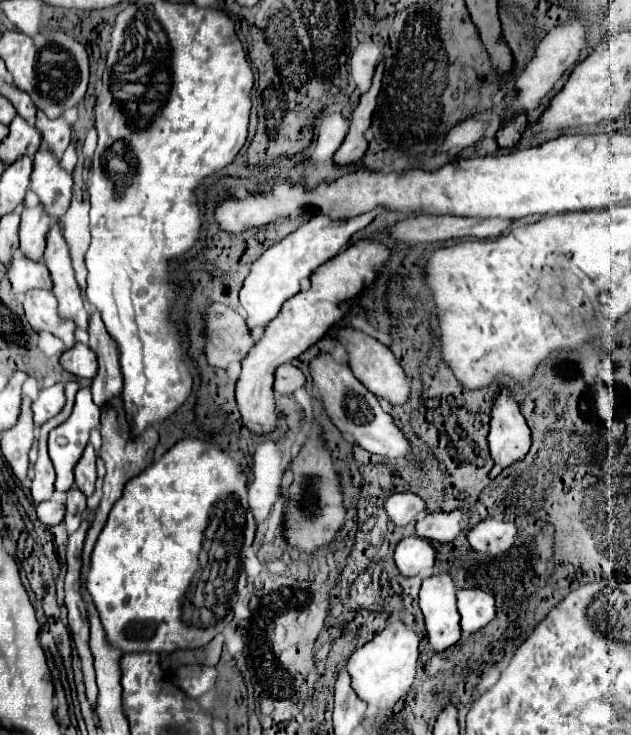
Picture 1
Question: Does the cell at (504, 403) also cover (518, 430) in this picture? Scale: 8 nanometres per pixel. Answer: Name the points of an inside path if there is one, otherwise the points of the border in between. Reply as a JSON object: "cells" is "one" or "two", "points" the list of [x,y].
{"cells":"one","points":[[507,417]]}

